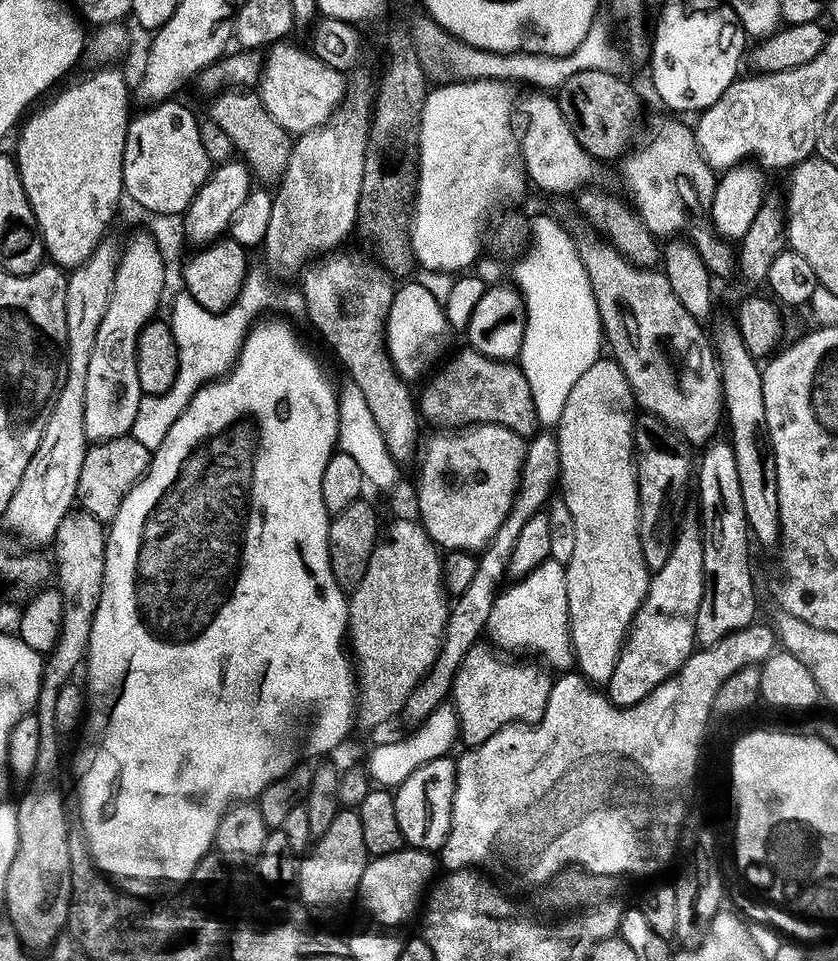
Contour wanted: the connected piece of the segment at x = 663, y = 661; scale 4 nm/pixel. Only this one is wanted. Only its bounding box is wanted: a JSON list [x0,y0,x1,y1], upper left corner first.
[606,515,704,708]

